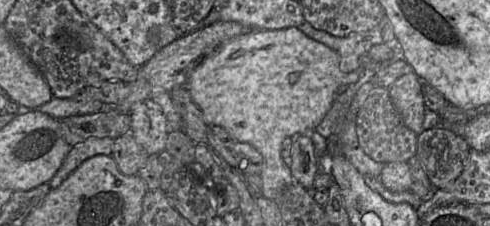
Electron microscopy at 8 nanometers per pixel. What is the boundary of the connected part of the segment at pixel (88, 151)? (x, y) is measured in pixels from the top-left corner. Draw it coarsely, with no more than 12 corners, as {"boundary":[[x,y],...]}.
{"boundary":[[88,138],[71,146],[48,182],[57,188],[84,160],[111,155],[114,139]]}

